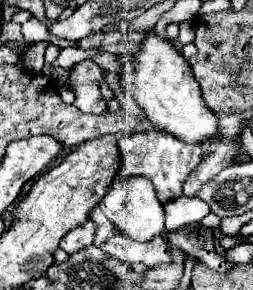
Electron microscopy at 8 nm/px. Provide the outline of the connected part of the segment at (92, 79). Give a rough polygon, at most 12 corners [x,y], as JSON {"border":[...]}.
{"border":[[84,60],[74,66],[74,106],[104,114],[98,82],[104,70]]}

